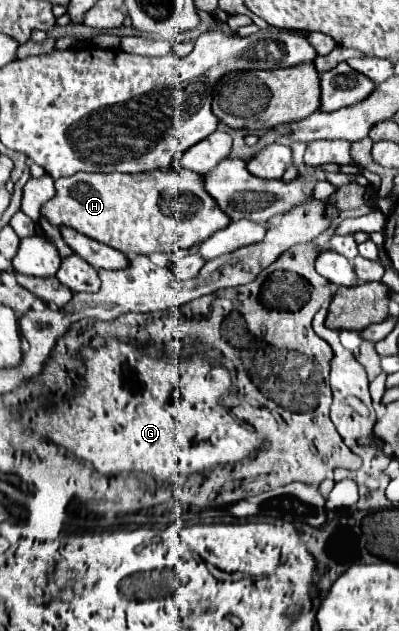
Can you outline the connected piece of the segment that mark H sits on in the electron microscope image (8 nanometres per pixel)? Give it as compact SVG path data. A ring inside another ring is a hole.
M150 171L150 173L76 173L72 177L60 177L54 181L56 195L46 201L40 207L40 215L50 221L54 227L72 227L74 231L100 241L104 245L110 245L124 255L136 253L136 255L148 255L154 251L160 253L172 253L176 249L188 249L194 243L206 241L212 233L228 227L230 219L216 201L204 191L202 177L192 171ZM160 207L168 207L168 213L164 213Z

